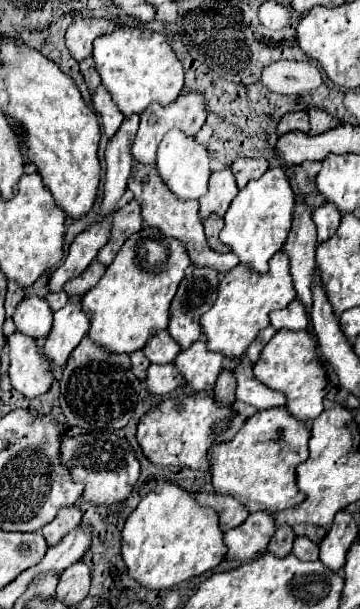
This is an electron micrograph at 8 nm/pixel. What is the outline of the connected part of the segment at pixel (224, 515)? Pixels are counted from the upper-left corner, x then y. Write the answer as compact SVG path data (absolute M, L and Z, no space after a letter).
M197 493L197 503L203 507L211 507L219 515L219 527L221 531L229 531L231 527L241 525L247 519L247 509L237 503L229 495L215 495L215 493Z

